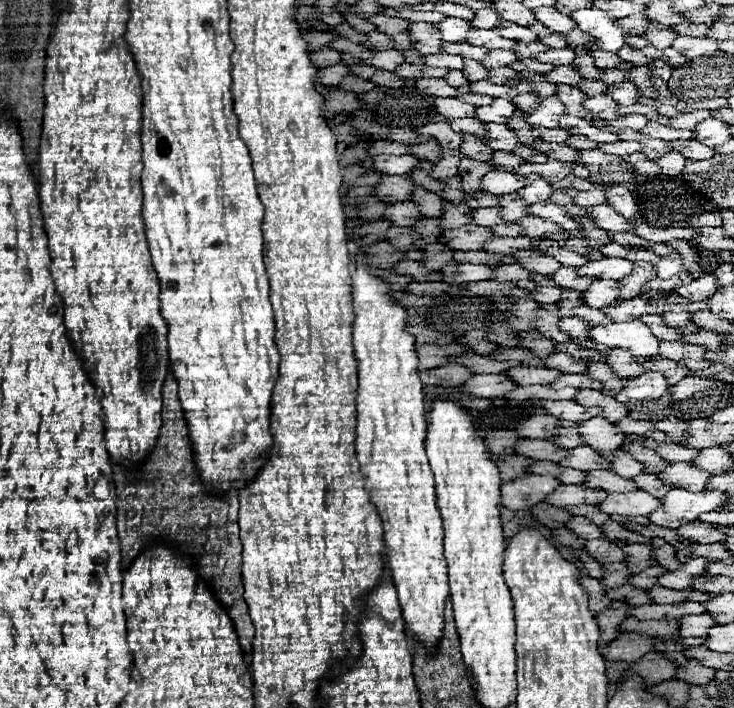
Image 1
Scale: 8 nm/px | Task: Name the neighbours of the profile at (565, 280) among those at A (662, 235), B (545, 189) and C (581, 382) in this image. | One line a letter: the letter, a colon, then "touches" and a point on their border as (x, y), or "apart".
A: apart
B: apart
C: apart

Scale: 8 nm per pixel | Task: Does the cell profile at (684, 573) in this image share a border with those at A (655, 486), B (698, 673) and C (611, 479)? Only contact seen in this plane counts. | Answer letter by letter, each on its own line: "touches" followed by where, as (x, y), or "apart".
A: apart
B: apart
C: apart

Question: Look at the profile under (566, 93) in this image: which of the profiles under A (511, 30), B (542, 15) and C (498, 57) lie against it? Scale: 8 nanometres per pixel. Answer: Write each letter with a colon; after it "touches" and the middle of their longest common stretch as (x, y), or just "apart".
A: apart
B: apart
C: apart

